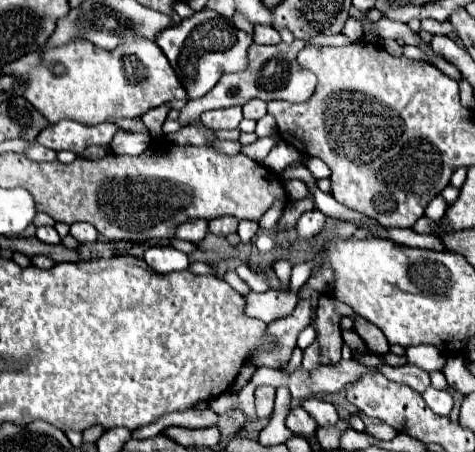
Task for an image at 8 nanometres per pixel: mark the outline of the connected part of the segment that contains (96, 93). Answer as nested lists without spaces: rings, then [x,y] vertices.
[[[85,39],[47,49],[41,65],[29,71],[29,85],[23,97],[31,101],[31,105],[37,107],[49,123],[71,119],[81,125],[139,119],[149,109],[173,99],[187,101],[185,89],[181,87],[175,71],[171,71],[167,57],[159,51],[157,43],[149,39],[123,43],[115,51],[99,49]]]

